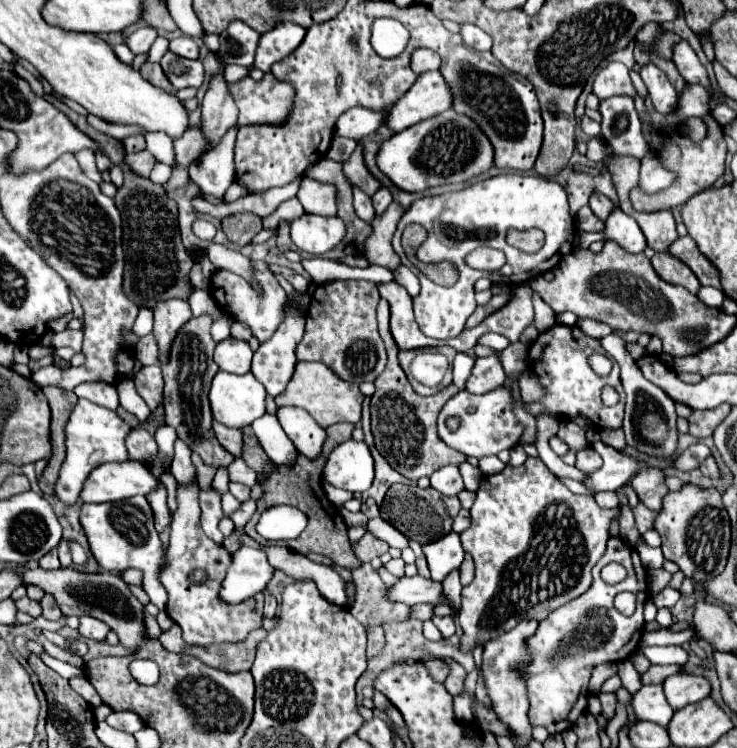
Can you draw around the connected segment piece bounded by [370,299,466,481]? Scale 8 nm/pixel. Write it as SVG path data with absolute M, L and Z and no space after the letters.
M384 299L378 305L378 327L380 327L382 339L386 343L388 363L386 363L386 369L374 381L376 393L370 399L372 435L374 435L376 449L392 465L392 469L396 469L400 475L404 475L408 479L416 479L416 481L420 477L430 477L434 471L438 471L444 465L460 465L460 461L466 461L466 455L444 445L444 441L440 441L440 437L436 433L436 413L440 411L440 405L444 405L444 401L448 401L448 397L458 393L458 387L454 383L450 383L448 387L444 387L442 391L438 391L430 397L420 397L412 389L406 373L402 371L402 367L398 363L400 349L390 333L390 311L388 311L388 303Z

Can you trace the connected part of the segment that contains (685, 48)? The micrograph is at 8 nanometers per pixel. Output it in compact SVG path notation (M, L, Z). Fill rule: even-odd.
M684 39L674 45L672 53L674 53L672 61L686 83L700 83L706 89L710 89L710 81L708 81L708 73L706 73L704 65L698 61L696 53L692 51L692 47Z

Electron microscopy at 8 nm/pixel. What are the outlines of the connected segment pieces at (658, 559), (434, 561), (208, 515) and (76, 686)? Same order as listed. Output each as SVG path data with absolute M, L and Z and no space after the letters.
M640 539L640 541L638 541L638 545L636 545L636 551L638 551L638 555L640 555L640 559L642 559L642 565L644 565L646 569L656 569L656 567L662 567L664 557L662 557L660 547L656 547L656 549L646 547L646 545L644 545L644 541Z
M450 531L446 537L422 545L422 549L428 559L432 579L436 581L444 581L444 577L464 561L464 549L456 531Z
M210 489L200 493L200 509L202 509L202 531L210 539L224 539L224 535L218 531L218 521L224 517L220 507L220 495Z
M74 678L69 681L70 685L72 685L72 689L78 693L78 695L82 695L92 707L98 707L98 705L102 705L104 701L100 699L100 695L94 691L94 687L90 685L90 682L87 679Z

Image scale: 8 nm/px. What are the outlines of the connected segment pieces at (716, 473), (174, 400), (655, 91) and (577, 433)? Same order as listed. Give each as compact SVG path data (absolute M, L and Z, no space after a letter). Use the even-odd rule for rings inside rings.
M708 457L708 461L704 461L704 465L700 465L700 471L704 477L710 477L710 479L720 479L720 469L716 465L716 461L712 457Z
M208 315L192 317L180 329L176 341L172 343L170 361L166 365L162 365L164 409L166 409L166 425L176 429L176 435L190 447L190 451L198 453L206 465L220 469L220 467L228 467L234 461L234 457L218 443L216 433L212 429L208 389L210 389L214 375L218 373L218 367L212 361L216 343L210 337L210 325L212 325L212 317L208 317Z
M654 63L644 65L640 69L640 75L648 87L654 109L658 113L672 113L678 103L678 93L672 87L672 83L668 81L668 75L660 67L656 67Z
M562 421L560 423L558 437L568 445L568 453L562 457L563 461L568 465L575 465L576 453L580 449L590 447L590 443L586 439L586 433L576 423L572 423L572 421Z

